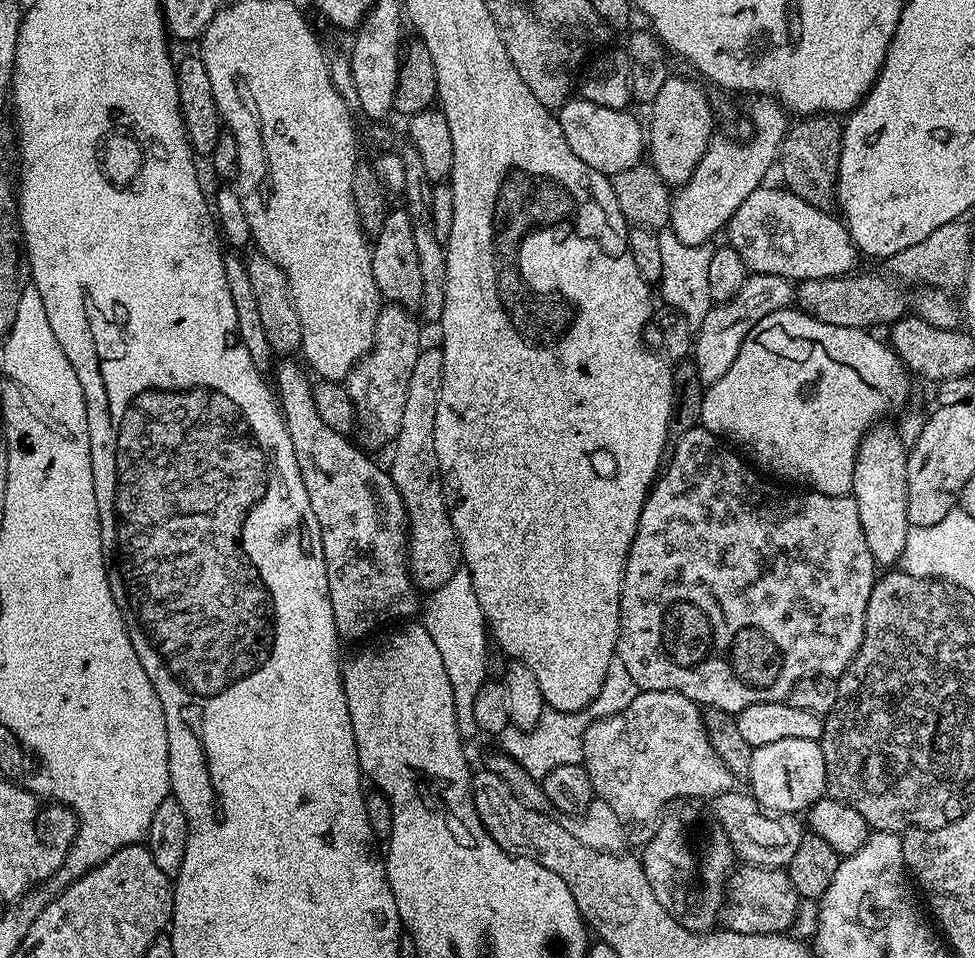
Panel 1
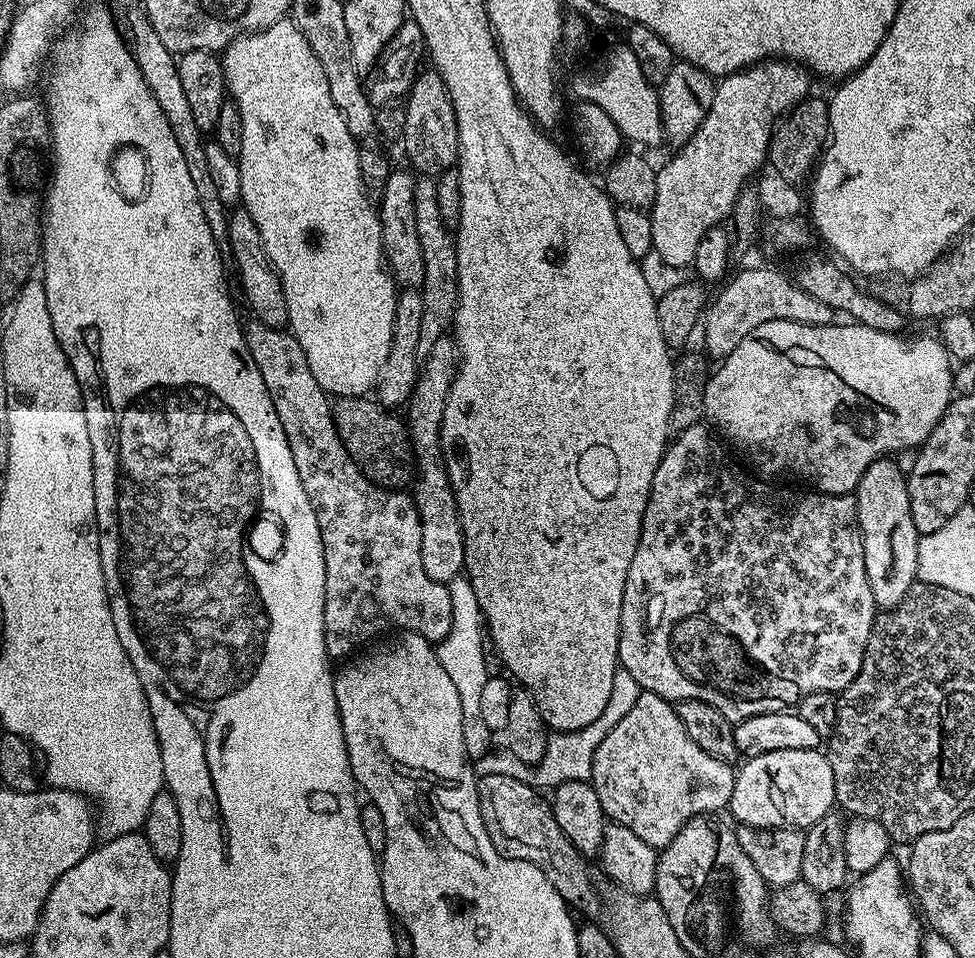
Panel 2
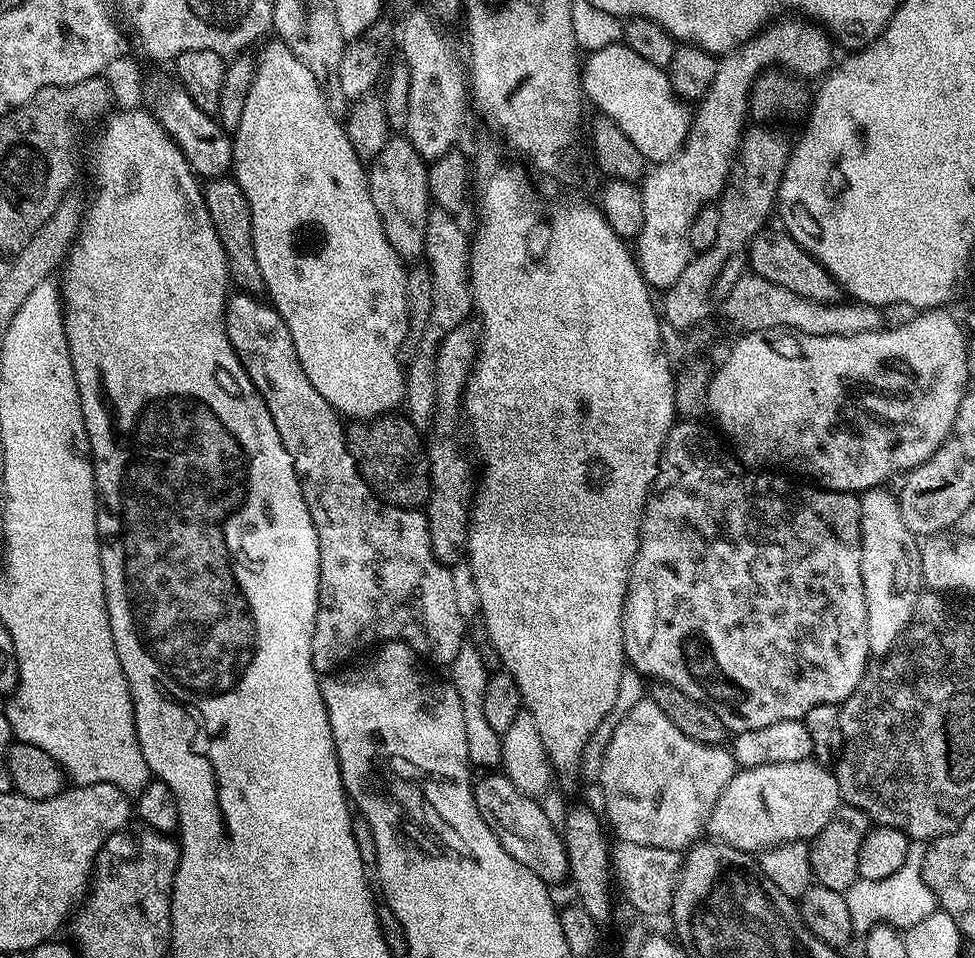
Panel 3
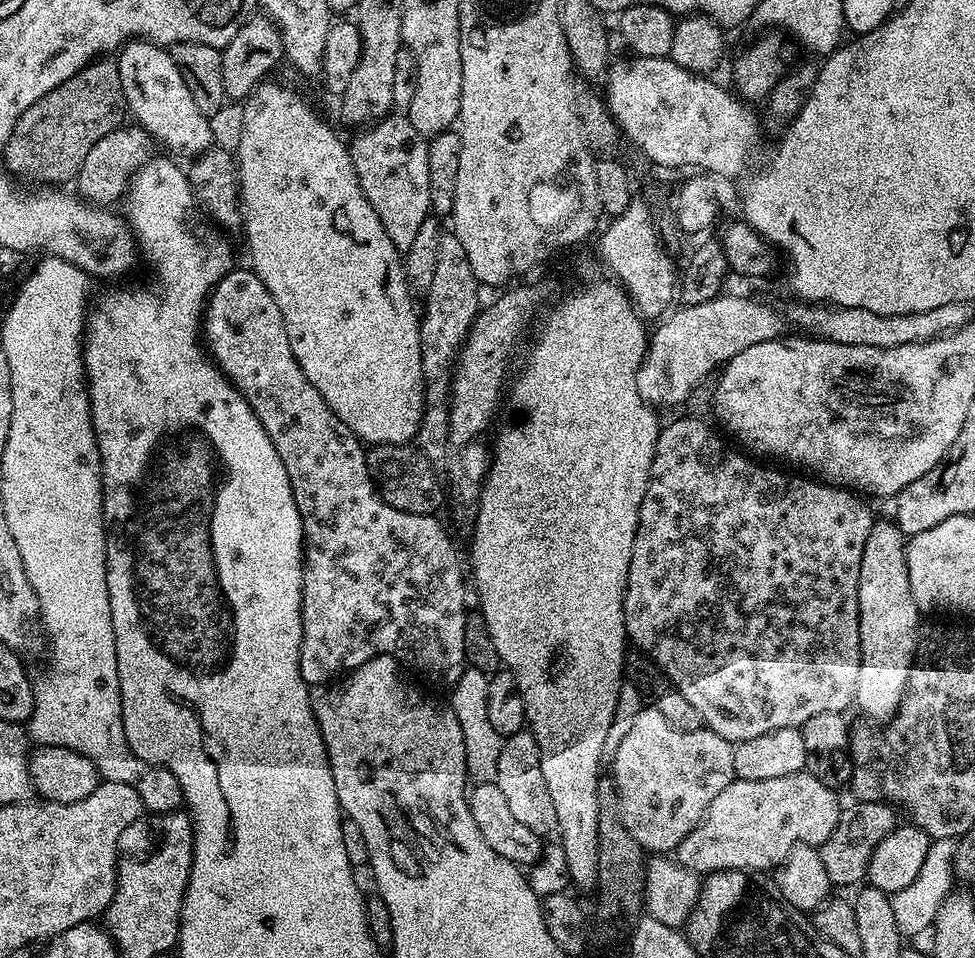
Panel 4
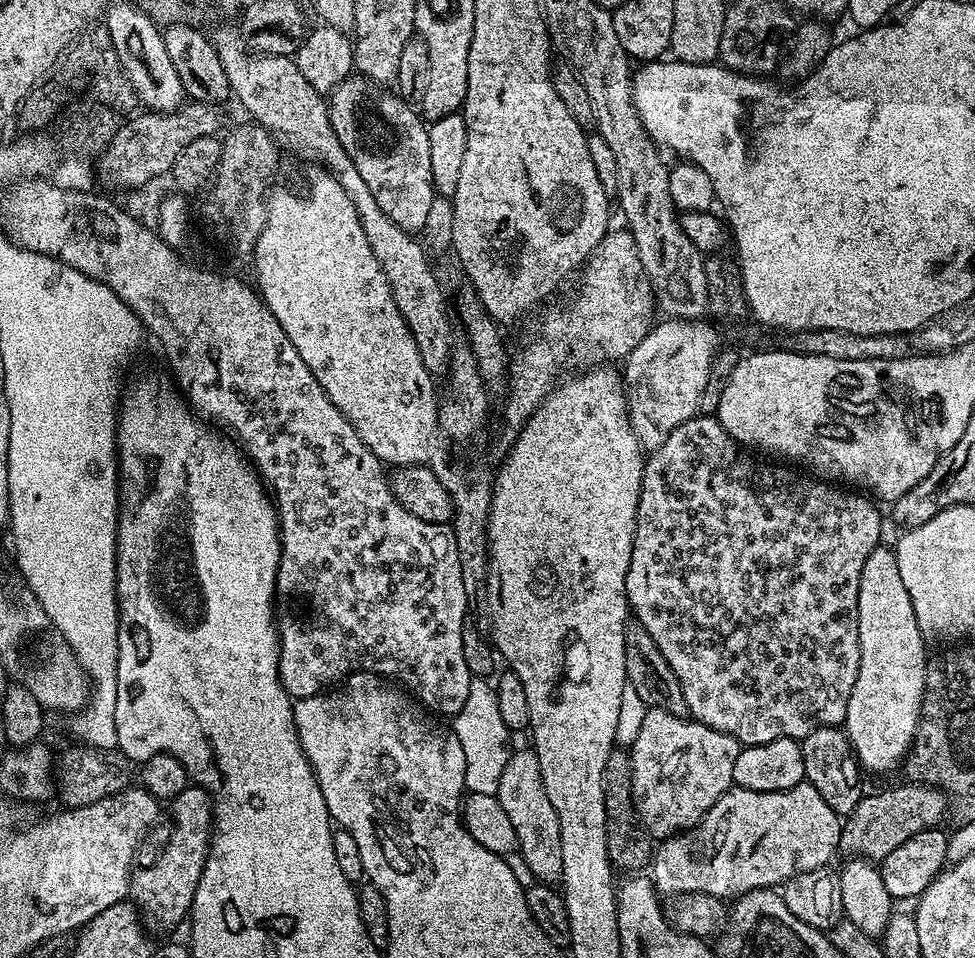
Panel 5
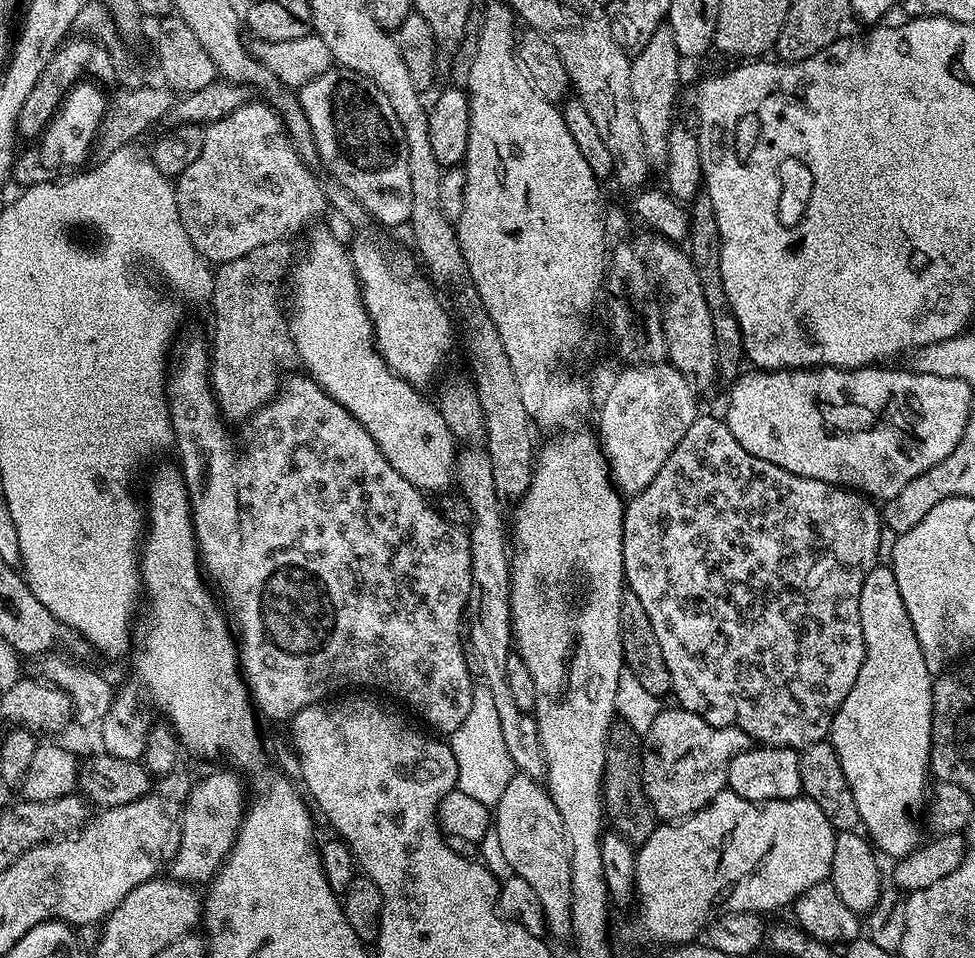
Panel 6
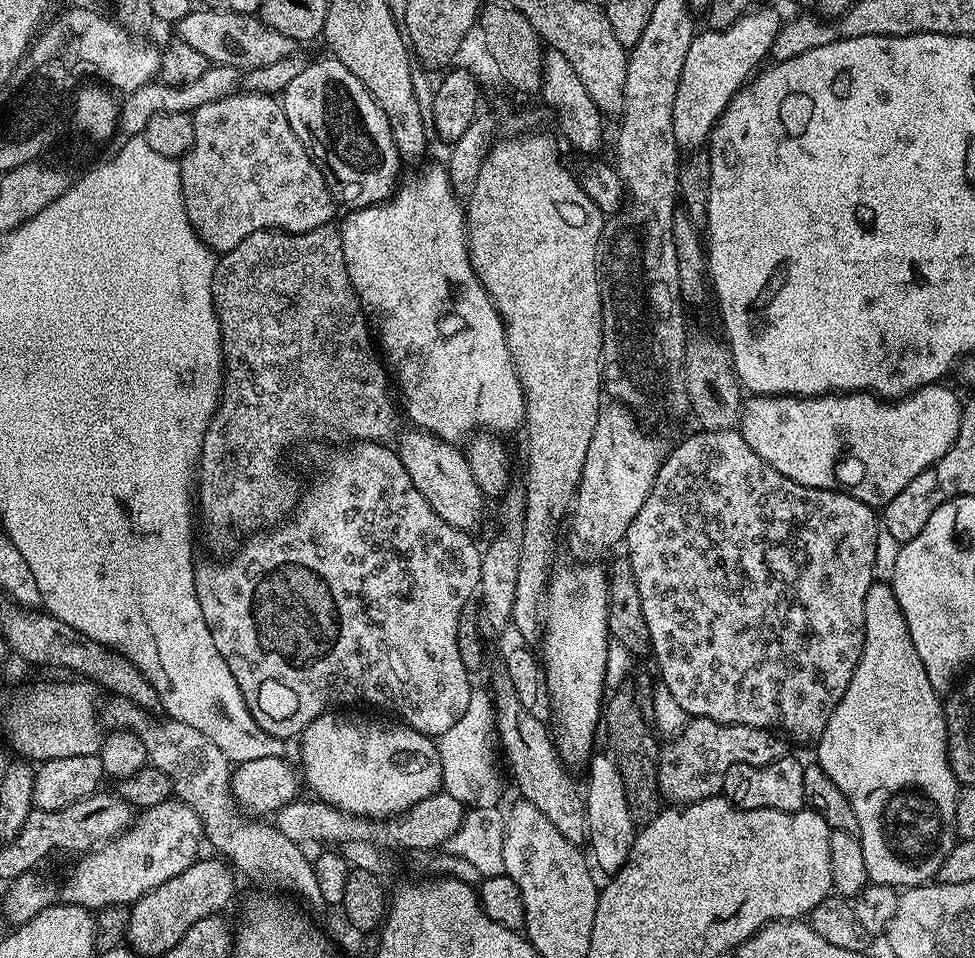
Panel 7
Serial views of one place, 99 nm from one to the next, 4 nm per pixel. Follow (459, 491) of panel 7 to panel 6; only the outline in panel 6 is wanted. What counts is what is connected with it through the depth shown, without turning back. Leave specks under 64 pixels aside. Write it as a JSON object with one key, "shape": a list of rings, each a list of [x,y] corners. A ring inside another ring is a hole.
{"shape":[[[316,226],[311,229],[312,237],[308,240],[308,253],[299,260],[290,272],[290,288],[292,284],[292,304],[290,300],[290,315],[288,316],[288,331],[292,333],[292,341],[296,347],[296,355],[299,363],[304,363],[307,375],[311,376],[326,394],[330,394],[330,398],[334,398],[339,402],[347,412],[352,415],[355,420],[361,424],[366,430],[366,434],[370,434],[370,438],[374,438],[374,442],[378,446],[378,450],[382,450],[382,454],[390,462],[390,466],[394,466],[394,470],[398,470],[398,474],[402,474],[402,478],[406,478],[406,482],[410,482],[414,487],[419,488],[425,494],[433,494],[432,492],[443,493],[445,490],[451,489],[454,484],[454,473],[456,470],[456,453],[458,451],[458,441],[452,435],[450,426],[446,426],[446,418],[442,418],[439,407],[435,403],[432,404],[423,396],[421,389],[415,384],[406,382],[401,376],[392,372],[390,366],[380,357],[380,351],[376,348],[376,336],[372,333],[372,320],[368,317],[368,310],[364,305],[364,298],[360,292],[360,281],[356,279],[356,267],[352,265],[352,258],[346,244],[343,244],[334,233],[328,228],[320,228]]]}

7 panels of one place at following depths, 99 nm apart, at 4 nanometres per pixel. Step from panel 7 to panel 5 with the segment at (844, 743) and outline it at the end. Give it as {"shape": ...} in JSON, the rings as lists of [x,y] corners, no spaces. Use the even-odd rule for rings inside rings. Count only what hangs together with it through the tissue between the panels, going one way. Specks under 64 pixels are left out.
{"shape":[[[891,547],[875,548],[866,558],[866,566],[862,566],[862,578],[858,582],[858,642],[860,643],[860,669],[858,678],[854,682],[854,690],[850,690],[850,698],[846,706],[846,718],[842,725],[847,732],[852,749],[856,752],[856,759],[863,771],[868,772],[892,772],[901,767],[902,761],[907,757],[909,748],[912,747],[912,736],[916,732],[916,727],[920,721],[920,704],[924,701],[924,679],[928,669],[929,657],[924,656],[924,644],[926,638],[920,632],[920,627],[914,614],[914,606],[910,606],[910,594],[906,591],[906,585],[902,582],[902,574],[898,574],[898,558]]]}

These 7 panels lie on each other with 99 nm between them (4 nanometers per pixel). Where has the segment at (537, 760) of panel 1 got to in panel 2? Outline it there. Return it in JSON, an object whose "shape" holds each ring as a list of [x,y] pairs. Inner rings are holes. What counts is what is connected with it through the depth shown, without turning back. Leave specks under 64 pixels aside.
{"shape":[[[617,667],[614,686],[610,690],[610,702],[606,702],[606,710],[602,710],[602,714],[598,714],[598,718],[590,722],[590,726],[582,726],[582,730],[573,732],[552,732],[548,737],[546,754],[542,754],[540,761],[533,765],[522,762],[518,754],[507,750],[493,750],[482,754],[482,758],[474,761],[477,777],[502,774],[506,778],[518,778],[537,790],[555,790],[562,782],[591,781],[594,754],[598,746],[602,746],[602,738],[606,738],[606,734],[610,734],[610,730],[614,730],[614,726],[618,726],[618,722],[622,722],[626,714],[630,714],[634,702],[638,702],[641,691],[638,682],[634,682],[634,677],[630,675],[630,670]]]}

